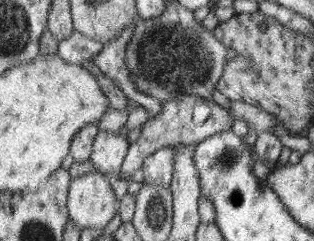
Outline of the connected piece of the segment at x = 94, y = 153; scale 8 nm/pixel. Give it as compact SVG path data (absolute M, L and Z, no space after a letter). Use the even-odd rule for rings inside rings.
M98 131L88 160L92 163L94 171L108 176L109 173L120 169L128 146L128 142L119 133Z

